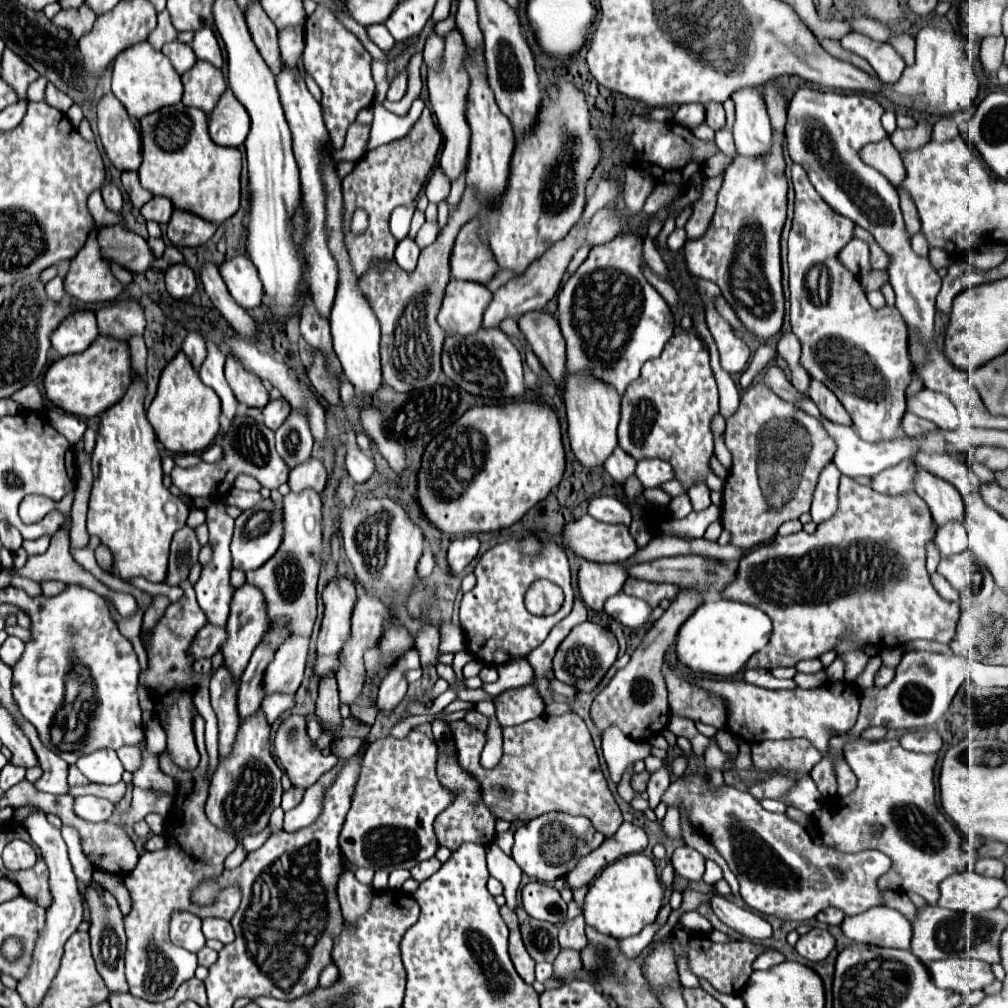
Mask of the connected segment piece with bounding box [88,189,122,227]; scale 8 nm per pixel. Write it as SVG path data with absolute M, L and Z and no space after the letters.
M96 189L96 191L90 193L90 197L88 197L88 209L90 209L94 221L96 221L98 225L102 225L102 227L114 225L114 223L120 223L120 221L122 221L122 217L120 217L118 213L108 213L108 209L106 209L106 205L104 205L104 201L102 201L100 189Z

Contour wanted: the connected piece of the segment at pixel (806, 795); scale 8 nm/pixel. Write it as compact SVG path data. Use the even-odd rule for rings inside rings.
M802 775L796 783L796 787L792 789L792 793L788 793L788 803L794 805L796 809L812 815L820 805L822 805L822 795L816 789L814 781L810 779L810 775Z

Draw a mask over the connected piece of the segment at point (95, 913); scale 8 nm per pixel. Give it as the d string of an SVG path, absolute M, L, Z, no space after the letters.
M94 879L86 885L84 901L90 911L90 937L92 937L92 957L96 961L96 969L102 975L106 987L114 991L128 991L128 983L124 977L124 955L126 955L126 931L124 931L124 915L118 907L118 901L112 893L108 893Z

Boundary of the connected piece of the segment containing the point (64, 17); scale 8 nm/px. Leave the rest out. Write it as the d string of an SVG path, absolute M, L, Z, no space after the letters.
M82 5L80 9L62 9L54 19L50 19L50 23L58 29L64 29L70 33L72 39L80 39L84 33L88 33L94 25L96 17L92 17L92 13L88 13L88 7Z

